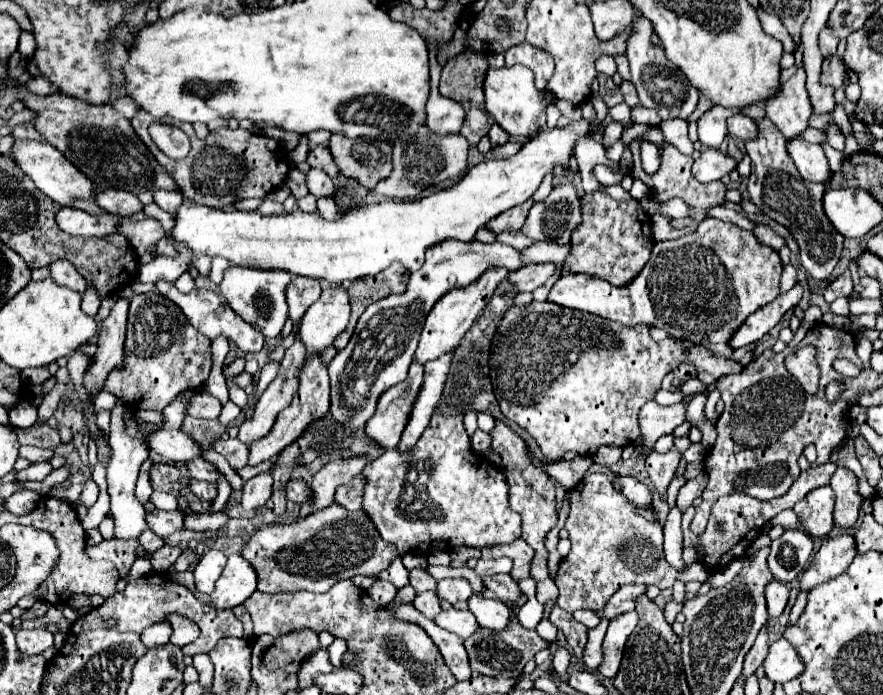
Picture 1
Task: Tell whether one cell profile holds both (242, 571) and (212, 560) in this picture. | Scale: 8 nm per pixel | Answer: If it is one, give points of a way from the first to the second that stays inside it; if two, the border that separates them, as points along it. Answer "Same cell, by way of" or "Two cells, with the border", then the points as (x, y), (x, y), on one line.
Two cells, with the border (196, 589), (206, 593), (208, 596), (214, 591), (216, 582), (220, 578), (224, 566), (227, 564), (227, 557)

